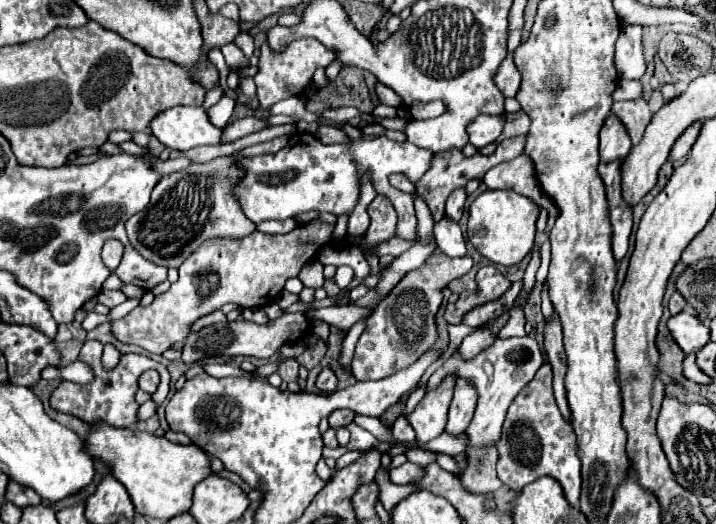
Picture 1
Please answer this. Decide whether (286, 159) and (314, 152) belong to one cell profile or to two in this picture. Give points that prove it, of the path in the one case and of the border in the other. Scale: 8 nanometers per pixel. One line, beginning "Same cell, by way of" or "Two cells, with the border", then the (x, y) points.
Same cell, by way of (298, 149)

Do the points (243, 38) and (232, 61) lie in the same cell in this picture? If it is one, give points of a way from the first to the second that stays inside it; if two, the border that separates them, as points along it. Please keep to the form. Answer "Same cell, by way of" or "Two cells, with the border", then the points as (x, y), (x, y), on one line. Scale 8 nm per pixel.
Two cells, with the border (233, 42), (248, 58)

